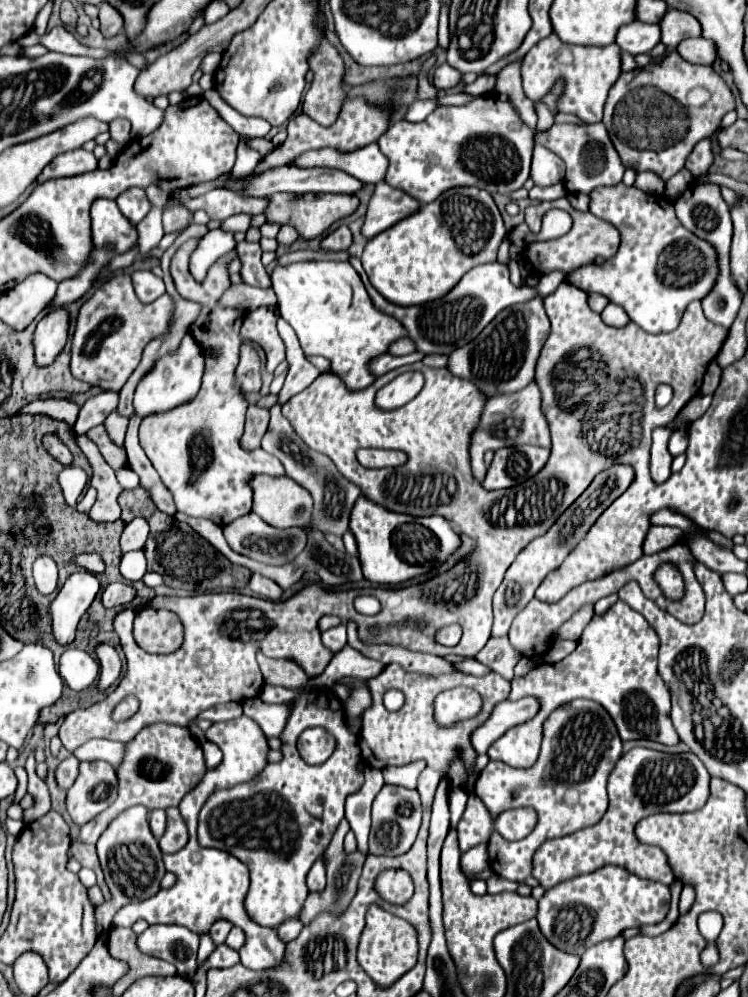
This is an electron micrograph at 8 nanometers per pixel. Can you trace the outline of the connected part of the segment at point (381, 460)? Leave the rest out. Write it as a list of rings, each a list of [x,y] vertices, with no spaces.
[[[360,449],[357,460],[367,468],[389,468],[405,464],[407,455],[398,450]]]

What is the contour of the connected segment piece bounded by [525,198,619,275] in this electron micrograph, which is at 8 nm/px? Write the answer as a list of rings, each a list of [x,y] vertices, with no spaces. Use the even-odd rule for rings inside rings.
[[[559,198],[559,200],[553,200],[553,202],[541,202],[537,206],[529,206],[525,210],[525,224],[531,228],[533,234],[537,234],[541,230],[541,220],[545,216],[547,210],[551,208],[561,208],[561,210],[567,210],[573,218],[573,226],[571,230],[561,236],[561,238],[555,238],[555,240],[547,240],[547,242],[535,242],[531,244],[527,250],[525,250],[525,258],[529,260],[532,269],[538,274],[547,274],[555,270],[561,270],[565,274],[569,274],[571,270],[583,266],[585,262],[593,262],[597,256],[601,258],[611,258],[611,254],[617,252],[619,248],[619,232],[615,226],[611,226],[609,222],[601,220],[601,218],[595,218],[591,212],[579,212],[575,210],[567,198]]]

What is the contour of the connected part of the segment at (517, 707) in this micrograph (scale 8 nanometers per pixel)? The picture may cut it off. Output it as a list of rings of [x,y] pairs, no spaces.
[[[523,698],[517,702],[499,702],[495,704],[491,716],[471,734],[471,746],[477,750],[477,754],[485,754],[487,748],[503,736],[511,726],[517,726],[521,722],[527,722],[533,718],[539,710],[539,704],[535,698]]]

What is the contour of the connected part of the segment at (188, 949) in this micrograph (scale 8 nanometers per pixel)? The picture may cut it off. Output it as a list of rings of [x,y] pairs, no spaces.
[[[155,924],[155,926],[149,926],[143,934],[139,934],[137,944],[143,954],[175,964],[179,976],[193,978],[199,936],[193,934],[191,930],[183,926]]]

